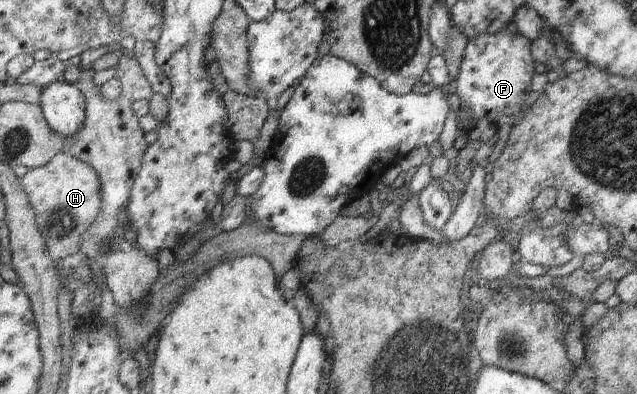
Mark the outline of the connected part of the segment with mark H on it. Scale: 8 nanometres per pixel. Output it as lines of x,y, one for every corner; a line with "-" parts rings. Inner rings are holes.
62,152
48,165
30,168
22,177
22,187
36,213
40,233
54,260
70,257
81,251
80,239
96,223
102,211
102,183
100,177
88,163
73,154

